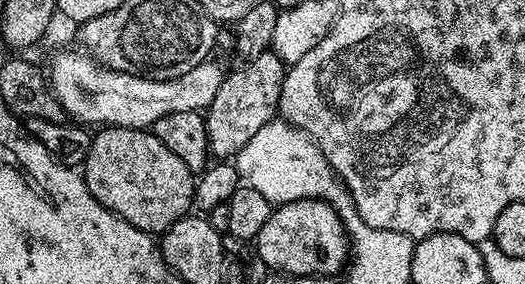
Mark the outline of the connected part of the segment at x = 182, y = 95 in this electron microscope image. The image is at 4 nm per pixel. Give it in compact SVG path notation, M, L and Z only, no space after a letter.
M63 50L52 60L49 85L64 115L72 114L67 116L76 123L90 124L95 128L120 126L147 130L155 121L173 112L206 111L225 77L225 70L215 60L197 64L197 68L185 72L180 78L121 74L95 61L90 54L76 50Z

